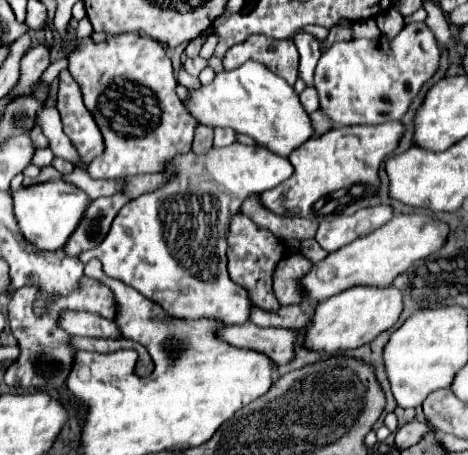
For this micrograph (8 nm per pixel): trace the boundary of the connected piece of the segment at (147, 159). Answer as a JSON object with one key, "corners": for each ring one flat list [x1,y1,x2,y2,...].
{"corners":[[136,33,108,37,94,45,91,37,72,47,68,71,82,91,104,137,104,153,88,165,94,179,116,179,140,173,160,173,176,155,192,149,194,129,200,125,176,95,176,79,164,47]]}

